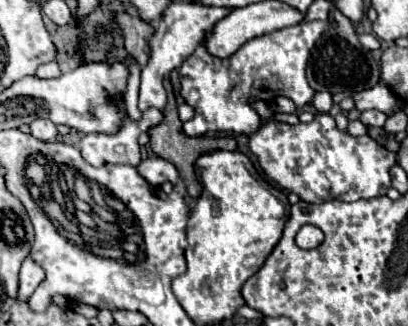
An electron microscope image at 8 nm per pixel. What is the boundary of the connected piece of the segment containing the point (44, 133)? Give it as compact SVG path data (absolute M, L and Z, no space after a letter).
M33 121L31 123L31 135L41 139L41 141L51 141L57 137L57 127L53 125L53 121Z

